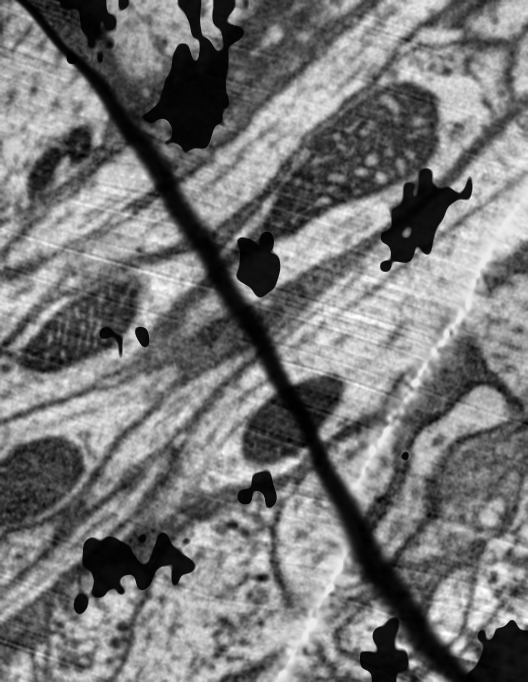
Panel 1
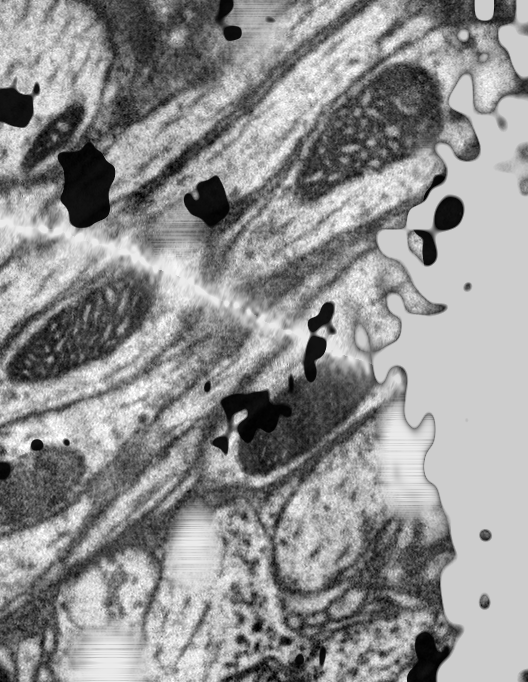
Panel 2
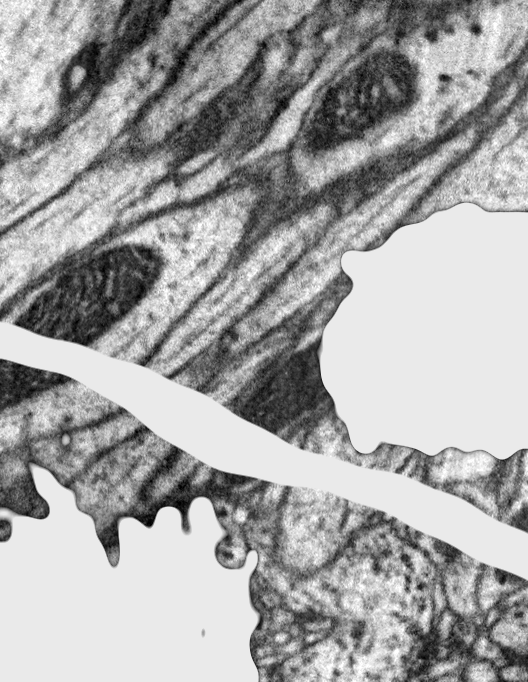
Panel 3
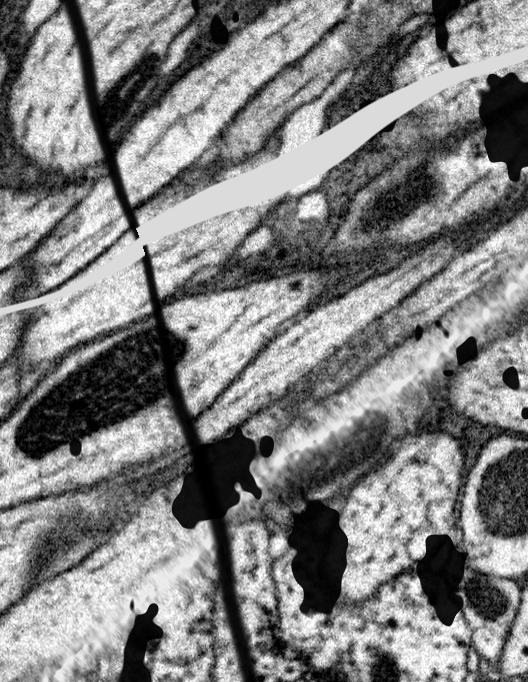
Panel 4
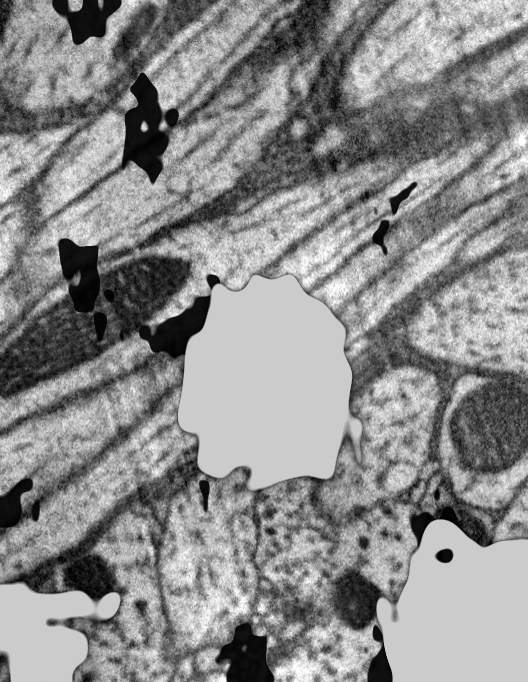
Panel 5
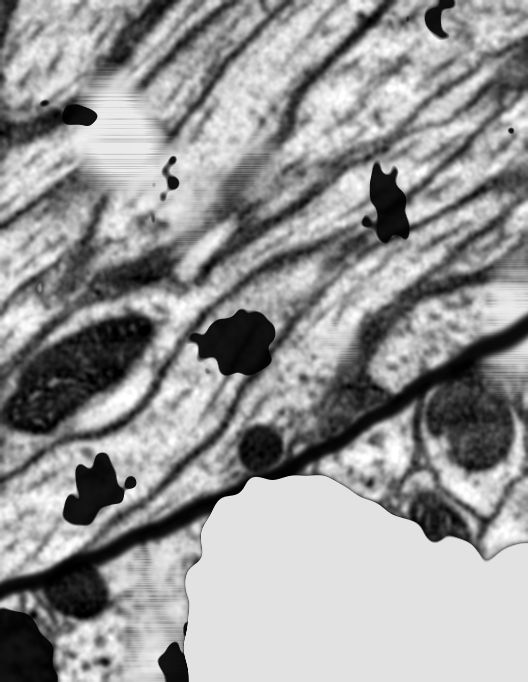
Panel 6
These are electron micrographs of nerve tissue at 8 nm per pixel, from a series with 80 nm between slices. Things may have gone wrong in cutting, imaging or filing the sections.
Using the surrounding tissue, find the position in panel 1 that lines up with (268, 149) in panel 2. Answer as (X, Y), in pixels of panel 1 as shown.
(248, 177)

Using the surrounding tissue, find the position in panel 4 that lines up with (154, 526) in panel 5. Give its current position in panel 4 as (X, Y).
(208, 580)

